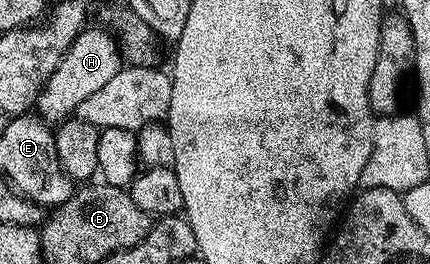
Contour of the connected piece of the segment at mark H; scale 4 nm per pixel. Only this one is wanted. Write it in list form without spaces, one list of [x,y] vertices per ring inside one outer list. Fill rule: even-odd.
[[[103,27],[91,28],[84,28],[79,38],[68,47],[39,92],[37,113],[42,120],[48,123],[68,120],[82,101],[89,99],[89,95],[101,91],[101,87],[105,87],[105,83],[109,83],[109,79],[113,79],[113,75],[117,75],[120,71],[119,48],[112,34]]]

